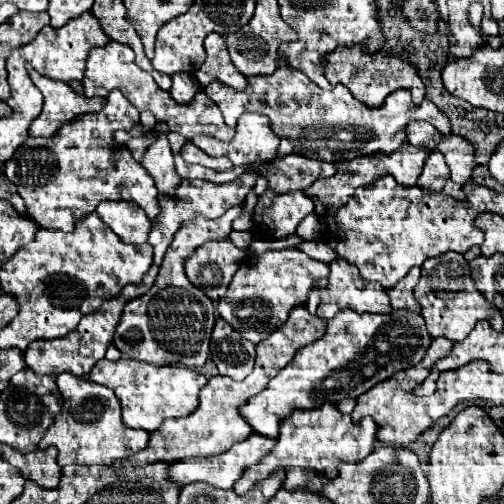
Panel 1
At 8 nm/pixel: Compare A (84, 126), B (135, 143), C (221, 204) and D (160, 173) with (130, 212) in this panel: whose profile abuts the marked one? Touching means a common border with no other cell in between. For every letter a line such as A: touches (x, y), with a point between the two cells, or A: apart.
A: touches (130, 201)
B: apart
C: touches (149, 232)
D: apart

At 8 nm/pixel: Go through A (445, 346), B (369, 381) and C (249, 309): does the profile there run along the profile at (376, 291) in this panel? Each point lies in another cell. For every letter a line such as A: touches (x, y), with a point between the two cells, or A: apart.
A: apart
B: touches (360, 312)
C: touches (329, 271)

